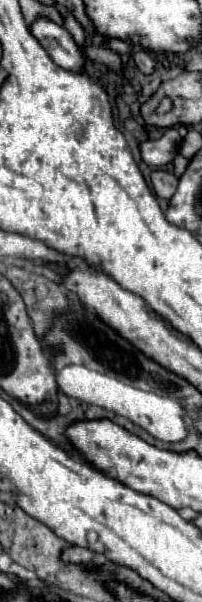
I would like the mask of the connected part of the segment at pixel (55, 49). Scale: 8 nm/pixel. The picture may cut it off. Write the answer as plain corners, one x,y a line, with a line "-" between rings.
37,18
35,24
31,26
31,34
39,40
39,44
47,50
47,54
57,66
71,70
75,74
85,72
83,52
63,26
57,26
47,18

